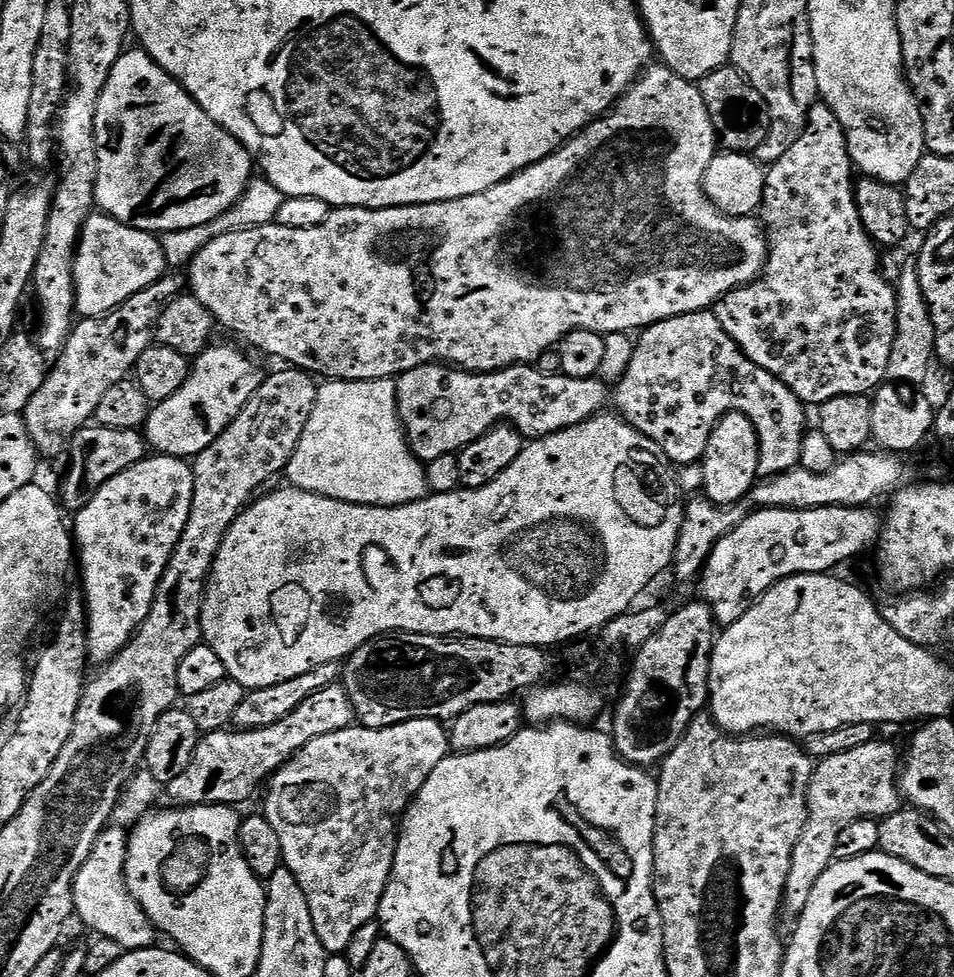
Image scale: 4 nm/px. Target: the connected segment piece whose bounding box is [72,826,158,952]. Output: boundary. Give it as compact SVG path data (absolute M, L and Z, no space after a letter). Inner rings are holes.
M109 826L94 842L90 856L74 878L72 887L72 907L75 915L88 928L96 931L97 937L105 936L129 952L140 948L150 948L157 943L158 929L152 919L145 914L135 898L130 894L124 877L124 863L128 857L127 831Z

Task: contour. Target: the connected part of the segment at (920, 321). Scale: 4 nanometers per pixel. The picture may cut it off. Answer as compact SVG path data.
M910 262L900 270L899 278L896 278L896 336L894 346L891 347L890 361L887 362L886 378L889 381L903 384L920 384L928 374L928 366L933 363L936 347L936 331L933 323L930 322L929 310L924 304L924 295L921 290L921 282L918 280L917 263Z

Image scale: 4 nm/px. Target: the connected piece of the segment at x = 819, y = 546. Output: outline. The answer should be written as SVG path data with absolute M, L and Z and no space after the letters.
M861 506L859 508L761 508L753 511L738 527L729 530L714 546L710 558L704 563L704 571L701 572L698 577L698 583L700 583L699 599L711 608L712 615L716 617L717 625L727 626L738 622L738 618L742 618L742 614L746 614L748 607L751 606L762 593L773 588L779 580L785 580L798 574L814 574L815 572L828 574L836 570L839 564L844 564L847 560L854 559L859 552L866 551L868 547L869 551L880 535L880 525L882 523L881 513L879 511L876 513L874 509L875 507L872 506Z

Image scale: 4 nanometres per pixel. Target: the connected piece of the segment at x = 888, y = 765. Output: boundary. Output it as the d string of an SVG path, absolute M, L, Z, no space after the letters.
M873 738L866 742L866 746L857 746L855 750L846 750L846 754L834 754L825 756L812 769L810 786L808 787L808 817L806 826L794 846L794 854L790 862L790 870L784 887L784 903L782 916L786 921L799 920L806 902L810 898L810 890L814 890L814 882L822 878L824 871L834 863L834 845L838 842L838 834L842 832L854 820L865 818L883 818L897 811L902 797L898 791L898 769L902 764L901 753L896 753L892 744L880 738Z

